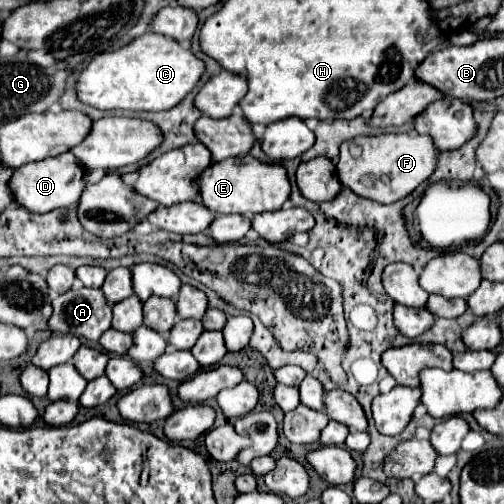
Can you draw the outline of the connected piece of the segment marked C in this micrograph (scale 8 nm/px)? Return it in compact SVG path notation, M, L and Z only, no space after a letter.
M146 32L116 52L94 56L78 76L78 98L100 110L170 110L196 88L204 70L204 62L196 58L190 48L182 48L180 42L168 36Z

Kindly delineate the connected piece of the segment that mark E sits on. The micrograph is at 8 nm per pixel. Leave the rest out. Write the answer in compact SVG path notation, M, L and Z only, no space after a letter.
M246 154L236 158L226 158L214 162L198 180L204 206L216 214L244 214L252 218L258 212L280 210L286 200L290 200L292 186L286 168L280 164L266 164L258 158Z

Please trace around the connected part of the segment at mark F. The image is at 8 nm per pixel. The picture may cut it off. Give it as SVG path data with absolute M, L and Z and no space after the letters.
M384 132L376 136L358 136L340 146L338 156L338 178L342 186L354 190L364 198L372 198L376 202L396 202L416 190L424 180L428 180L436 166L438 154L432 136L418 132Z

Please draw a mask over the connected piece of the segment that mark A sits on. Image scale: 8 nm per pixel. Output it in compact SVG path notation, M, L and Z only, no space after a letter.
M72 288L66 294L60 294L52 300L54 314L50 318L50 330L60 334L76 334L78 338L86 338L92 342L98 342L98 338L110 328L112 322L112 306L104 298L102 290L96 288Z

